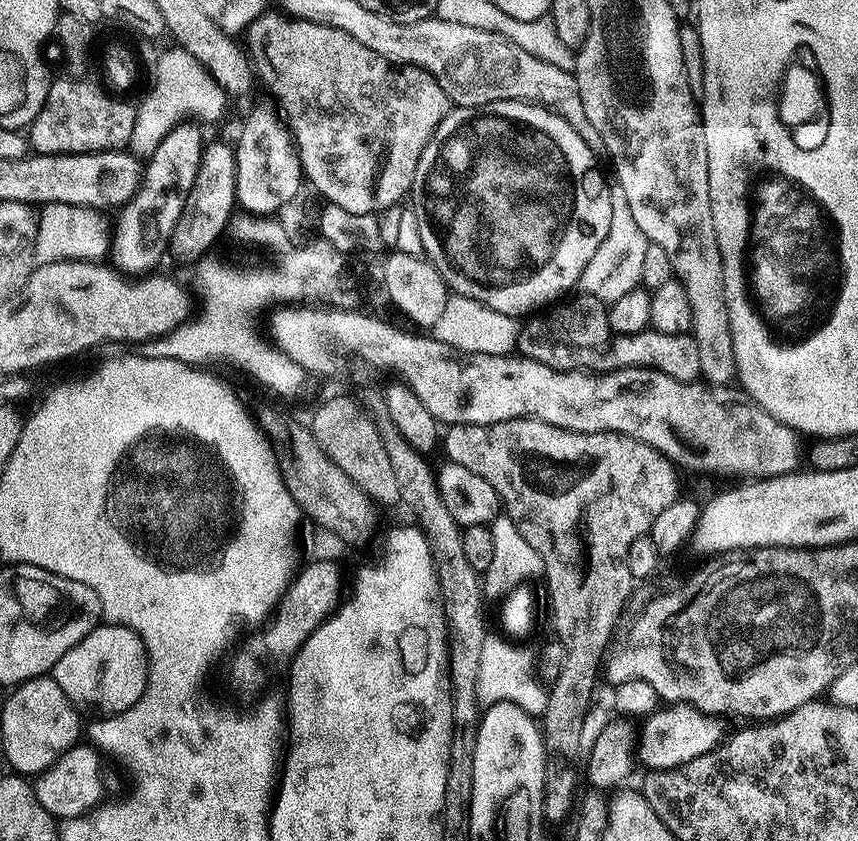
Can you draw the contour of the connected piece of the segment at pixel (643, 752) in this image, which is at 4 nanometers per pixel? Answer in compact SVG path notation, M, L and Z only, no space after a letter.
M684 704L661 707L643 721L644 729L638 732L638 760L645 764L646 769L661 772L667 768L677 768L721 743L721 724L715 717L705 716Z

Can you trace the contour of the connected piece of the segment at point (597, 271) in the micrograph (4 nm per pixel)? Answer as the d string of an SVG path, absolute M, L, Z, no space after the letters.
M619 186L612 188L612 213L610 214L610 234L598 246L594 258L586 262L586 270L580 276L579 287L587 295L597 296L599 300L611 302L622 298L622 294L630 294L630 290L641 287L642 262L648 245L646 234L634 222L634 214L630 214L630 205L626 202L626 194L622 194Z

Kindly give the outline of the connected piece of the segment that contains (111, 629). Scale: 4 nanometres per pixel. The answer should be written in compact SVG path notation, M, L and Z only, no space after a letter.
M114 622L101 624L71 647L50 673L78 708L90 706L105 715L125 712L142 696L148 685L148 651L143 640L128 627Z

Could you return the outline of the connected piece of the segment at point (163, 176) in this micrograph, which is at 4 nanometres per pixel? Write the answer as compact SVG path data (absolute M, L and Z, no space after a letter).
M181 122L158 142L158 150L147 157L146 167L142 172L142 183L136 196L130 203L119 209L120 221L114 224L114 235L110 240L110 260L119 271L135 278L153 271L152 268L164 256L164 247L169 247L172 239L172 231L178 222L178 214L182 214L182 206L186 206L186 194L190 194L190 186L194 186L194 178L198 178L200 159L204 153L206 136L200 133L196 122Z

